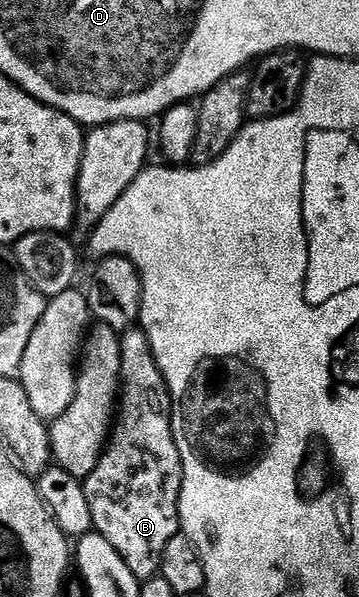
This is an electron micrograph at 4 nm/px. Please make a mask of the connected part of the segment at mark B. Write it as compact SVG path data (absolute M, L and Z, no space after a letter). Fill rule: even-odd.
M136 325L122 332L119 340L121 341L121 377L119 378L121 394L117 404L117 422L114 424L111 437L103 449L101 461L97 461L97 469L93 469L93 473L89 473L89 477L82 480L82 484L85 489L85 497L89 497L89 513L93 513L94 530L101 537L105 537L105 541L109 541L109 545L113 545L113 549L117 549L117 553L123 558L125 565L129 565L129 569L135 574L136 579L142 581L156 578L159 575L159 566L163 560L165 545L169 545L169 541L173 541L173 537L180 534L179 498L183 488L183 462L171 428L171 391L157 365L157 357L153 353L153 345L149 345L149 337L143 332L142 326Z

